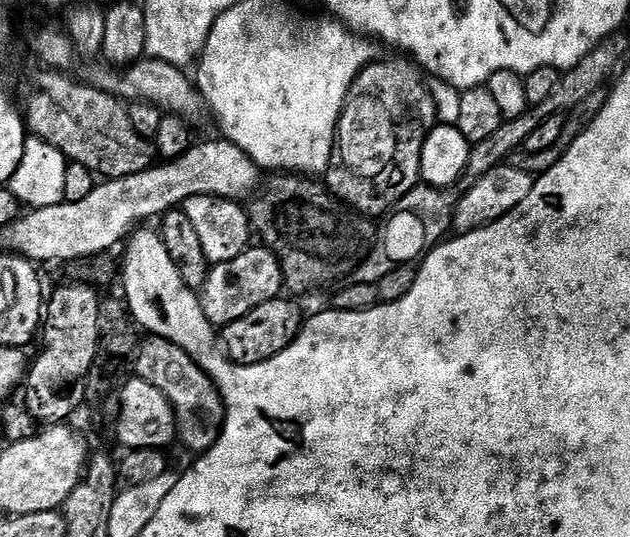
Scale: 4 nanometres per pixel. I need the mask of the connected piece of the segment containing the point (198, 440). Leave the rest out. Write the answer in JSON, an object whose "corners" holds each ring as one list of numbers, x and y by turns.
{"corners":[[146,335,137,345,137,355,135,357,135,376,143,382,151,382,155,390,164,394,177,416,177,440,185,448,190,448,193,454,204,454,221,436,221,427,225,425,225,404,221,401,221,395,217,392,217,387,213,385,213,380,199,365,193,361,191,354,179,346,175,346,167,338]]}

